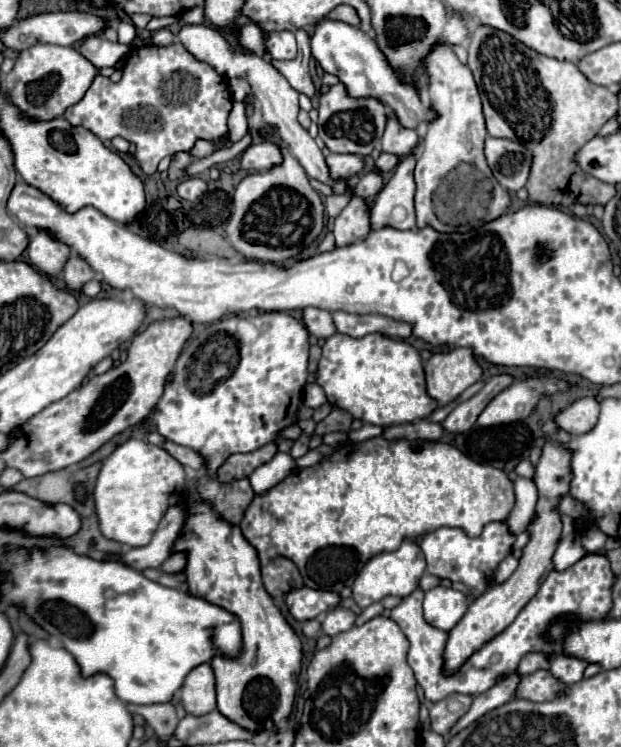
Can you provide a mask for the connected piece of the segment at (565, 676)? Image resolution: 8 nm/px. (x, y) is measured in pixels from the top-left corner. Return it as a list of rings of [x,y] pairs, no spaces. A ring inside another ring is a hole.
[[[555,654],[551,660],[551,674],[555,674],[555,678],[559,678],[565,684],[575,684],[583,678],[585,666],[587,666],[585,660],[567,654]]]

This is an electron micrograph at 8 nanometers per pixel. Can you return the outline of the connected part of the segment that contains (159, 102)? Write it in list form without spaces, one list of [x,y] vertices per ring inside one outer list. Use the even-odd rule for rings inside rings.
[[[183,44],[141,46],[133,50],[123,78],[115,84],[97,74],[85,96],[65,110],[73,126],[91,130],[101,140],[121,136],[137,146],[137,162],[145,174],[153,174],[161,158],[177,150],[189,150],[195,138],[225,138],[231,94],[223,78],[205,62],[199,62]]]

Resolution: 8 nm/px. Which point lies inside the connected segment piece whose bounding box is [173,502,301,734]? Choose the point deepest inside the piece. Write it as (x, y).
(256, 690)

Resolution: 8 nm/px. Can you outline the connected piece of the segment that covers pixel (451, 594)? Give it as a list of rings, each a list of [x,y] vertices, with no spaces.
[[[437,586],[429,592],[425,592],[425,620],[441,630],[451,630],[455,624],[463,618],[463,614],[469,608],[469,598],[453,588]]]

